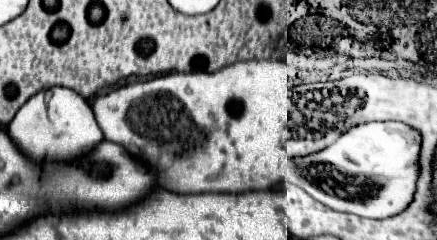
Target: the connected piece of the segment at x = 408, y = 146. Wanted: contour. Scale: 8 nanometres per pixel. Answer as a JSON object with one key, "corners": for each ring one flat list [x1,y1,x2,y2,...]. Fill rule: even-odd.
{"corners":[[372,121,352,127,320,153,288,161,284,181,302,187,330,209,366,219,384,219,400,215,414,201,418,175,420,133,398,121]]}

